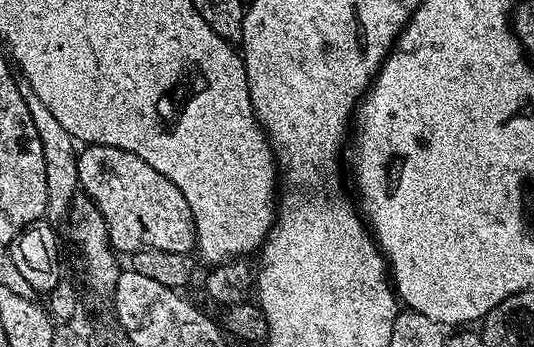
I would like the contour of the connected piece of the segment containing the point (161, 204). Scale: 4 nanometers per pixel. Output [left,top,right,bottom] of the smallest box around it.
[77,145,196,256]

